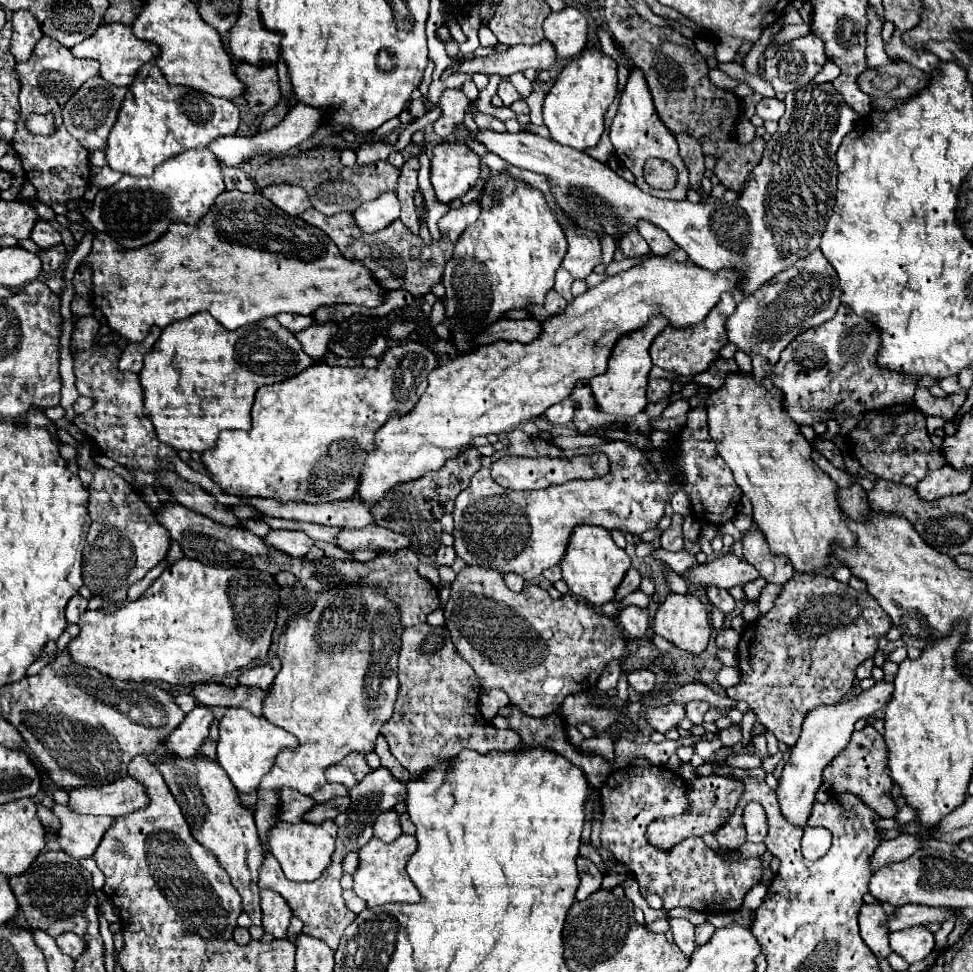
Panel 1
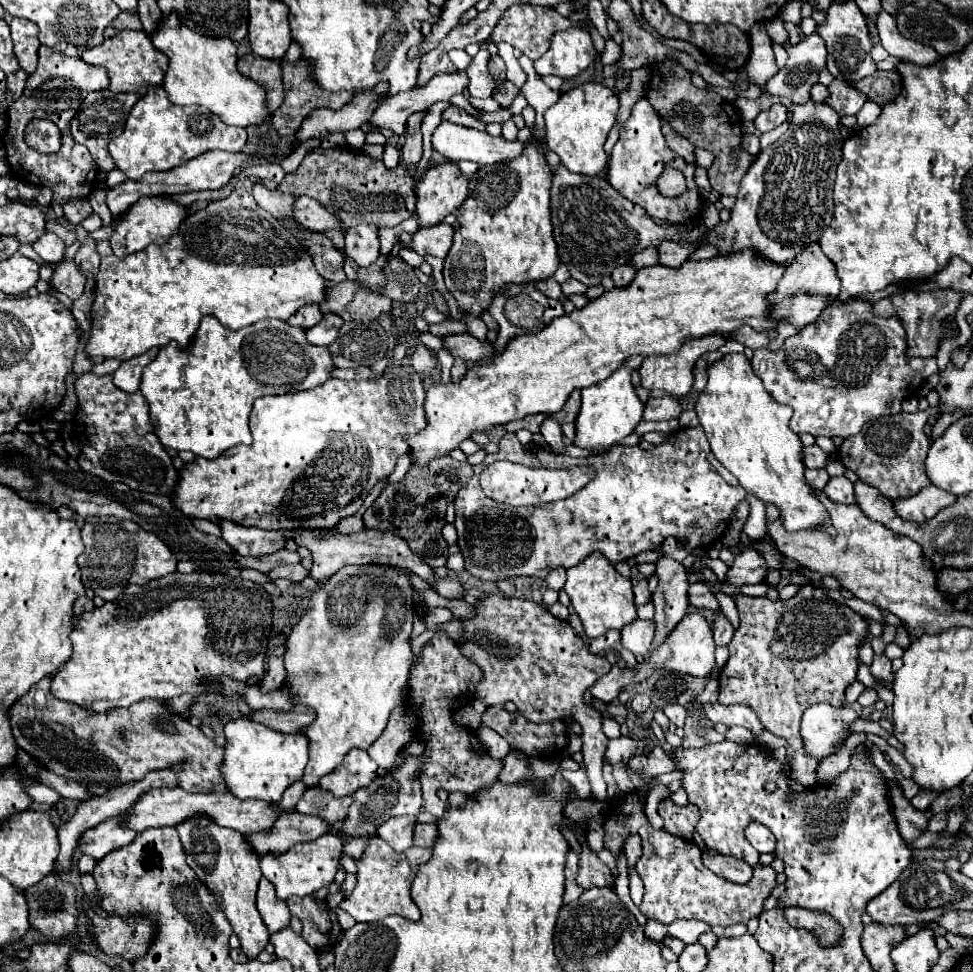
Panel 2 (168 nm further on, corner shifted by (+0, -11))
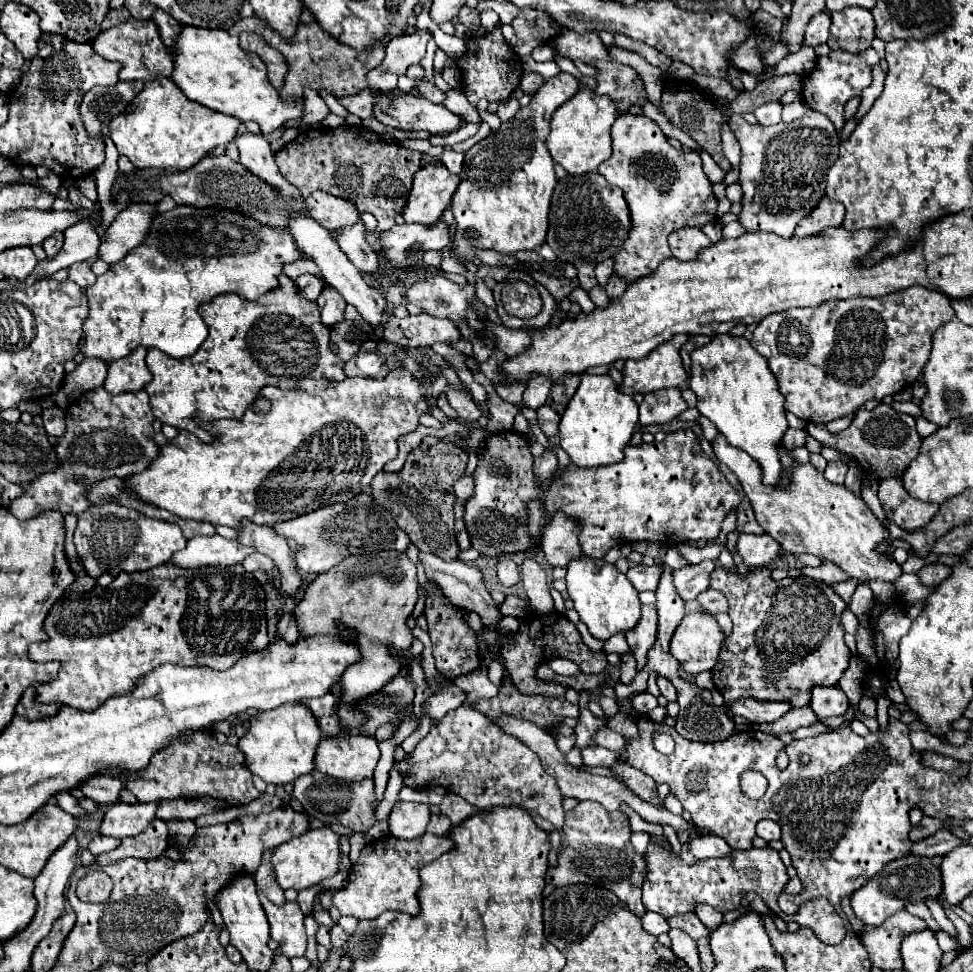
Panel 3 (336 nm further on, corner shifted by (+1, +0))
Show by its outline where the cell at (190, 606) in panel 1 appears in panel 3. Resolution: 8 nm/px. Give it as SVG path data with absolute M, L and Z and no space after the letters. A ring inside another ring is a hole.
M162 564L162 568L150 568L150 572L122 572L106 588L96 586L86 594L64 594L50 608L44 620L44 632L48 640L32 644L28 656L34 662L58 660L62 668L56 680L36 688L34 700L38 704L60 704L76 710L96 710L108 696L130 690L140 676L160 664L172 662L226 670L240 656L262 650L270 642L266 634L264 590L242 564L220 568L204 566L196 570Z

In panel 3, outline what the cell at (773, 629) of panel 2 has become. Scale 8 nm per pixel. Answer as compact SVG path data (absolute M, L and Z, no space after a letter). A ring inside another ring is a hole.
M766 566L756 570L750 568L746 576L726 568L716 568L710 574L710 586L728 598L728 614L734 622L730 640L724 642L720 662L712 668L712 680L724 696L724 704L740 698L756 698L772 702L788 700L794 708L808 706L814 686L836 686L848 668L850 650L844 644L844 628L840 624L840 614L848 604L832 590L832 586L808 576L786 576L776 582L770 574L772 570Z

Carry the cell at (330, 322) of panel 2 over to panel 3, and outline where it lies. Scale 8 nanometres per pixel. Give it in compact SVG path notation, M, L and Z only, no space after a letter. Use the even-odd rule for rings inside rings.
M324 286L324 290L320 292L318 300L316 300L320 312L322 312L322 324L326 326L334 326L338 322L344 320L344 308L346 308L346 300L340 296L338 290Z

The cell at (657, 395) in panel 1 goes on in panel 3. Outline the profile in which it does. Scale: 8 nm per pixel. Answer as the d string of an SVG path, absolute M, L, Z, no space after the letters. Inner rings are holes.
M664 388L650 394L644 394L644 402L640 404L640 426L666 424L678 418L688 404L680 396L678 388Z

